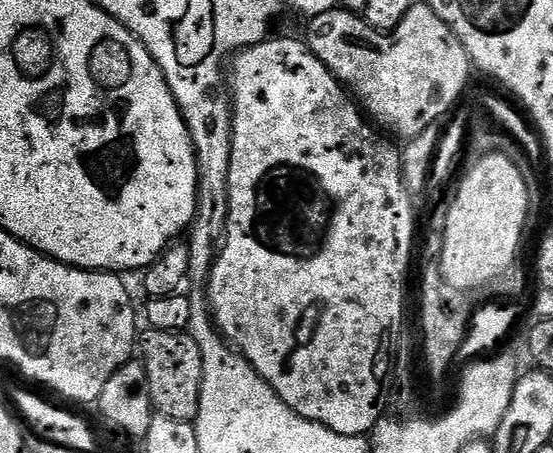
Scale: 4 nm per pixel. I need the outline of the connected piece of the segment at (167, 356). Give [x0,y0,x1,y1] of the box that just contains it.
[141,330,203,422]

